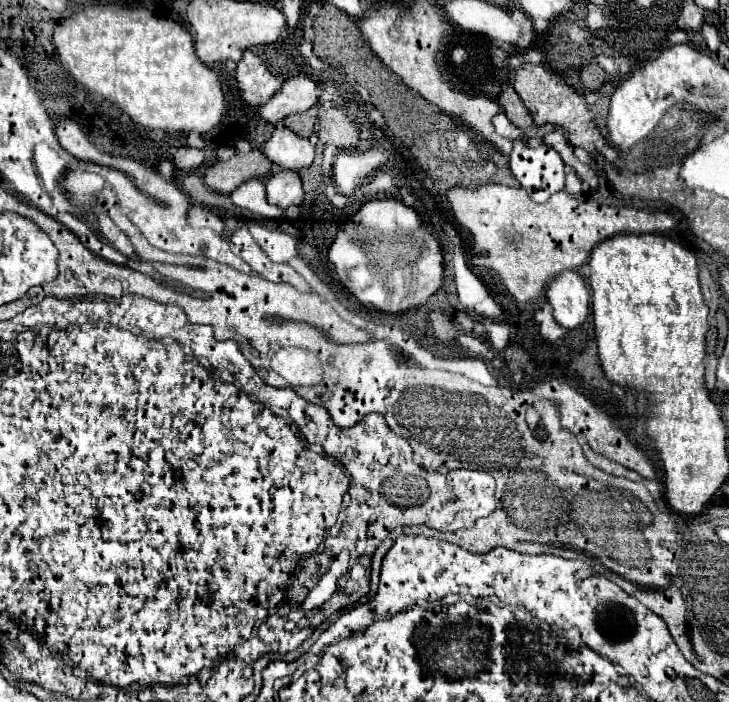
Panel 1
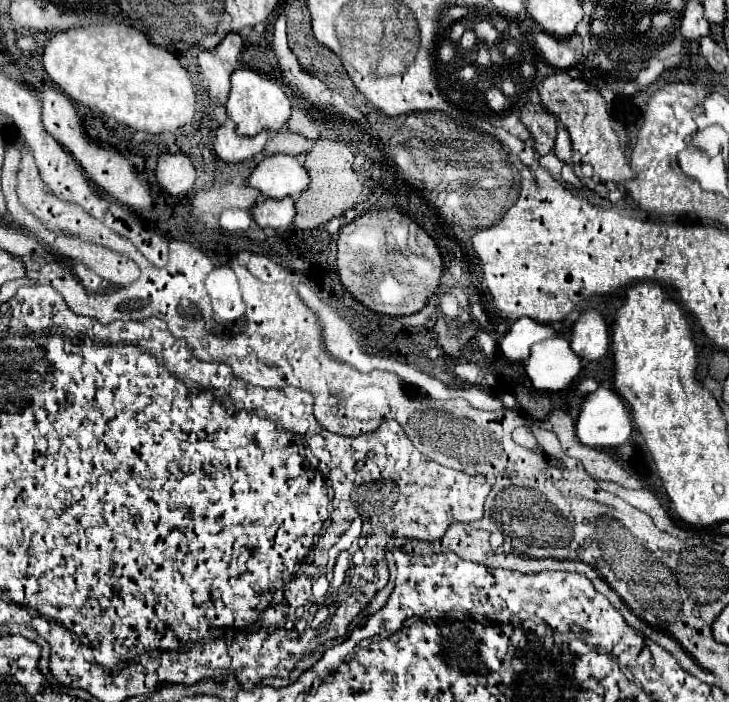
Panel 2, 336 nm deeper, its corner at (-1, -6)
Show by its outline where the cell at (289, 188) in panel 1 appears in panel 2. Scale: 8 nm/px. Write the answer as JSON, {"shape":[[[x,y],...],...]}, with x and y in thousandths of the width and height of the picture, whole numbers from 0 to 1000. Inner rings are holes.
{"shape":[[[390,281],[387,286],[354,286],[346,295],[346,309],[357,323],[370,323],[379,329],[392,329],[406,306],[406,295],[403,295],[403,283],[401,281]]]}

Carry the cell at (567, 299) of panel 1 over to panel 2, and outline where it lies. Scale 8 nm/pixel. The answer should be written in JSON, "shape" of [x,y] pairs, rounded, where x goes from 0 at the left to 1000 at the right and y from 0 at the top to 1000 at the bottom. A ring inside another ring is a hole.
{"shape":[[[801,443],[787,466],[782,480],[782,494],[793,509],[804,514],[820,514],[834,500],[834,463],[820,443]]]}

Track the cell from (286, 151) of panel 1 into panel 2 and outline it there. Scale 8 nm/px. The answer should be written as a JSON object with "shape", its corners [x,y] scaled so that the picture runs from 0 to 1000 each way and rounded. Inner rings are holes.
{"shape":[[[368,221],[346,244],[340,264],[373,283],[398,278],[406,283],[425,261],[422,241],[403,221]]]}

